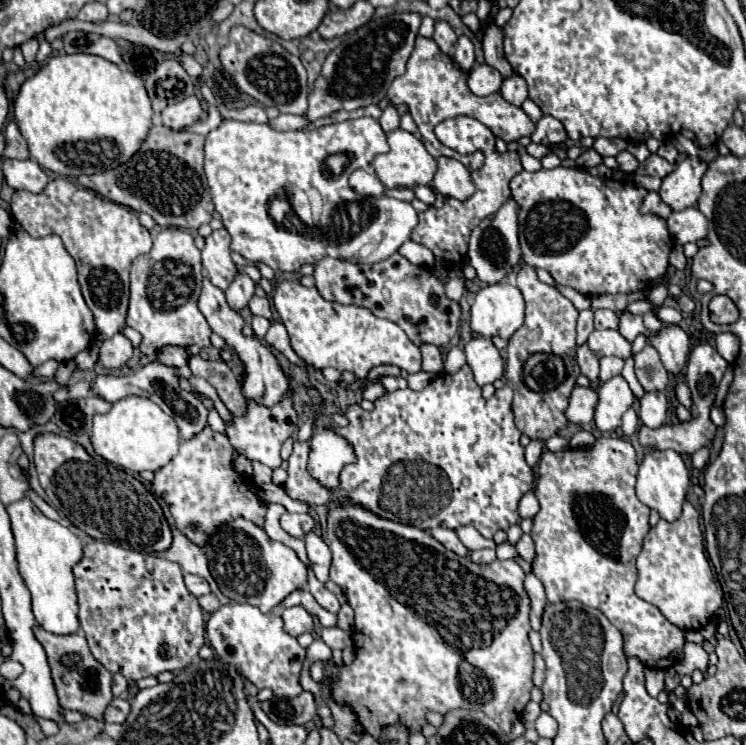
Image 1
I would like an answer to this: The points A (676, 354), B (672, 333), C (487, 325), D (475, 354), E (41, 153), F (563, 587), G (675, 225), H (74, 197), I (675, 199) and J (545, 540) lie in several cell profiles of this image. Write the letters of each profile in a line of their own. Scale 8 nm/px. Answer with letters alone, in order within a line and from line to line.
A B
C
D
E
F J
G
H
I

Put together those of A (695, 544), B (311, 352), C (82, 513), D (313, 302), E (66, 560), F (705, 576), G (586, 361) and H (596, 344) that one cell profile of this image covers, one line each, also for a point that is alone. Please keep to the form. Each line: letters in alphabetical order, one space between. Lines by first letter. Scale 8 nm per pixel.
A F
B D
C
E
G
H

